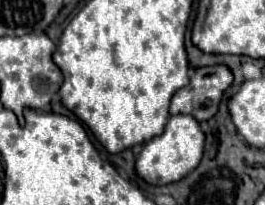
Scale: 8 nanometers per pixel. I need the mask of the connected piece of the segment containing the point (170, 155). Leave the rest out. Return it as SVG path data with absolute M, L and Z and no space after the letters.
M175 114L169 118L163 134L145 142L141 154L137 156L137 166L135 166L137 174L149 184L177 182L181 180L181 176L187 176L193 168L197 168L203 156L203 144L205 144L205 134L199 122L189 114Z

